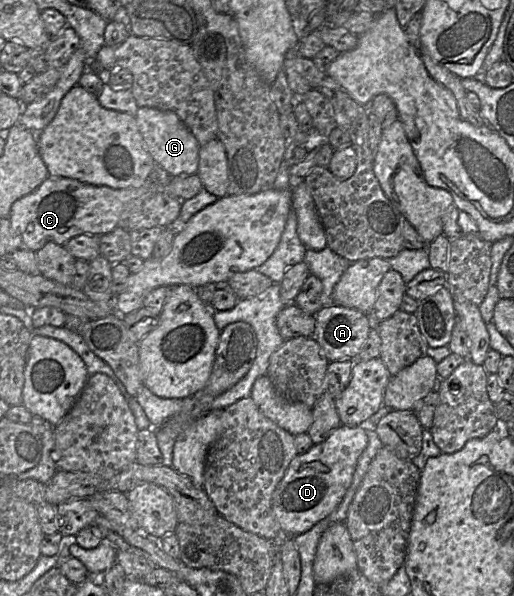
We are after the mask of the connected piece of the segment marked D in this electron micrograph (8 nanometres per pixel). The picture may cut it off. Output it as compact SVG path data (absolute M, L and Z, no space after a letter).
M340 425L329 437L290 462L272 495L272 510L283 536L295 536L309 531L327 517L342 501L350 487L357 461L368 444L364 426Z

